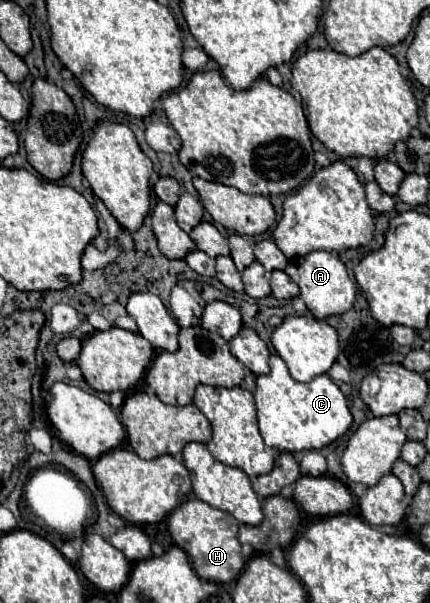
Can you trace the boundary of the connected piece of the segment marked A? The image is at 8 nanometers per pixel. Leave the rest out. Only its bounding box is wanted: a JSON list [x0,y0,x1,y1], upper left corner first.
[284,250,356,320]

